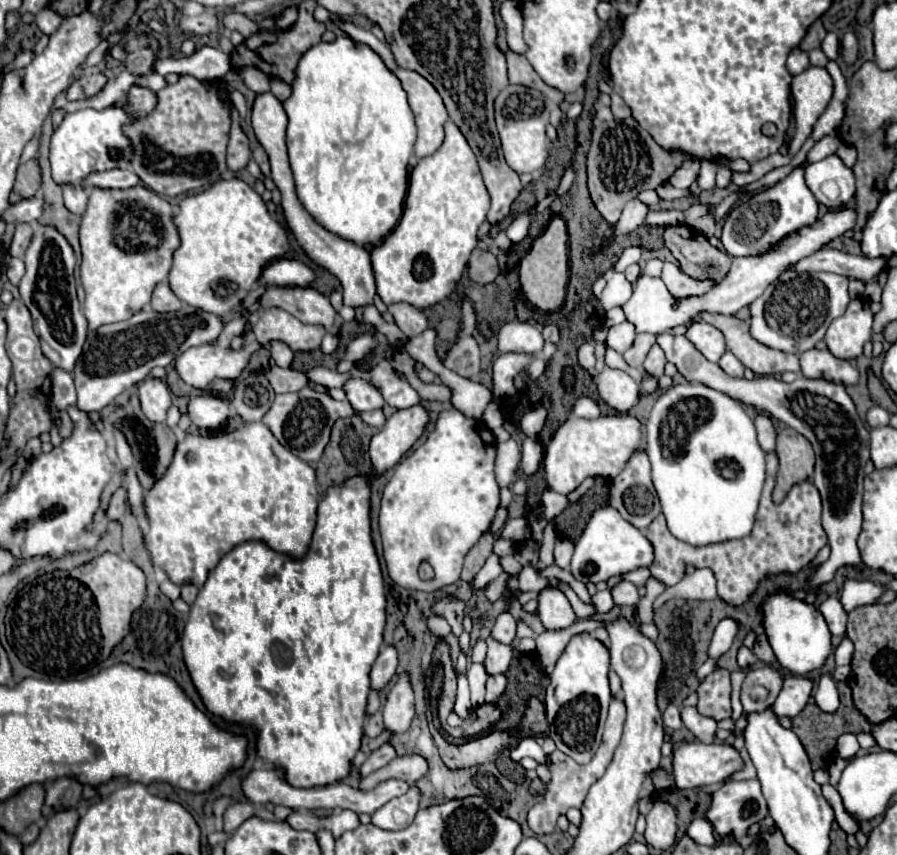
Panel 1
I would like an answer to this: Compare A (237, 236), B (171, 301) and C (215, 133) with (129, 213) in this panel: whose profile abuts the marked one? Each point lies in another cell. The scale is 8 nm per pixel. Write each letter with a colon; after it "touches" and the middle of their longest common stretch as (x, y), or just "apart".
A: touches (179, 243)
B: touches (153, 290)
C: touches (154, 191)

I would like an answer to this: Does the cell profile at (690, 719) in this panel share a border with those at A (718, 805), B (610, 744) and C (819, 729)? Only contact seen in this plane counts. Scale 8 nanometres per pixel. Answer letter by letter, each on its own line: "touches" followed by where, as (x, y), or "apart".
A: apart
B: apart
C: apart

